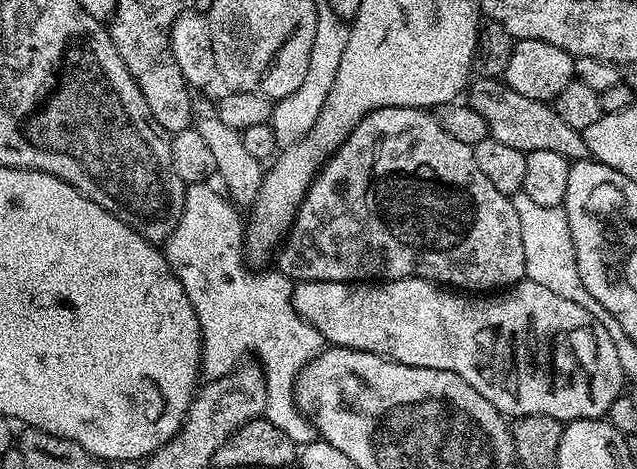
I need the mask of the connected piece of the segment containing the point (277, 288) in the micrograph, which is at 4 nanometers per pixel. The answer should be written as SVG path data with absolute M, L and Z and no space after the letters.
M193 183L185 190L183 215L175 227L175 231L164 242L163 252L173 268L173 274L183 283L183 291L187 291L187 299L191 299L191 307L195 307L195 315L201 328L201 371L205 381L223 379L223 375L233 372L239 362L248 353L254 353L256 364L261 366L267 385L267 407L263 414L265 420L275 423L279 431L287 435L298 447L309 445L318 440L319 434L312 420L302 413L297 405L297 376L305 370L312 357L321 354L327 342L319 335L310 321L305 321L293 306L294 282L287 275L276 271L254 271L247 264L245 255L245 225L237 217L221 217L221 197L209 186L209 183Z

